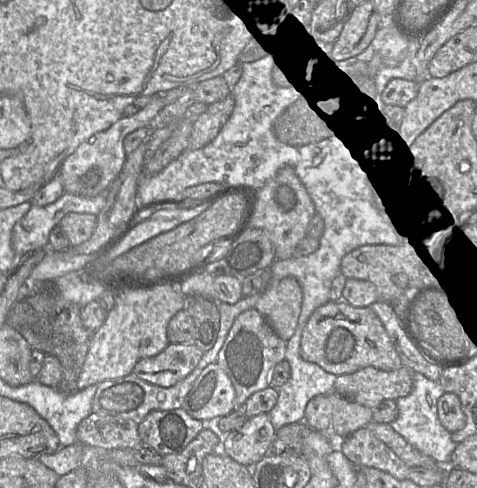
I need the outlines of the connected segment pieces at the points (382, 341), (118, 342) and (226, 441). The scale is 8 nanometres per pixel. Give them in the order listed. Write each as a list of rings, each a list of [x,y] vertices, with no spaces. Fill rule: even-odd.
[[[330,300],[317,308],[304,327],[300,343],[301,357],[336,376],[372,366],[393,371],[404,363],[386,328],[371,307],[354,307],[342,300]]]
[[[168,284],[150,289],[127,289],[115,293],[114,307],[103,325],[92,334],[89,350],[77,381],[78,390],[104,380],[131,374],[136,363],[161,353],[169,344],[167,328],[171,318],[185,309],[186,297],[178,286]]]
[[[267,413],[253,416],[249,418],[239,429],[231,431],[223,436],[221,451],[237,463],[247,467],[252,467],[262,457],[269,453],[275,437],[275,432],[276,430],[273,427]]]

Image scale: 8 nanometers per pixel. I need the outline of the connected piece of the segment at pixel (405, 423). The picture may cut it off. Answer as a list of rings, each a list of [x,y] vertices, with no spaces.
[[[414,373],[414,387],[407,396],[396,399],[399,409],[397,418],[390,424],[410,445],[434,459],[440,465],[451,467],[451,457],[458,443],[451,439],[451,433],[441,424],[438,417],[438,399],[445,393],[439,381],[433,381],[421,373]]]

